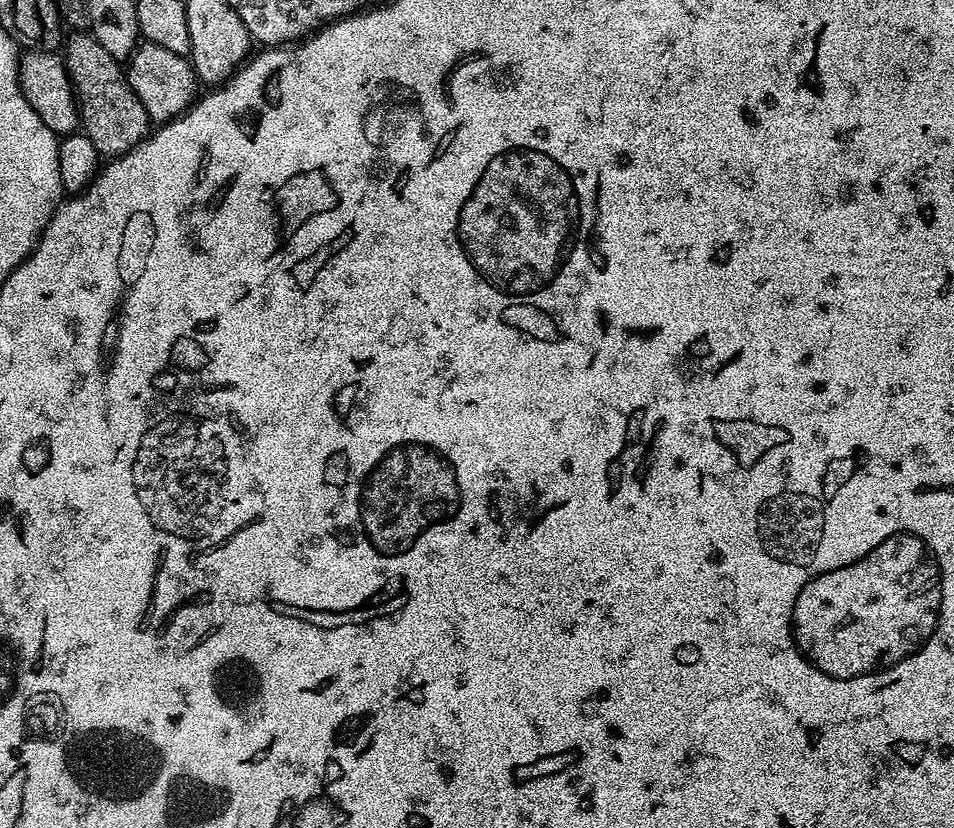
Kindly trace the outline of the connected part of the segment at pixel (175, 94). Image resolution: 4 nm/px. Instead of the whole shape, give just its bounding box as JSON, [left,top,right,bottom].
[126,40,198,125]

